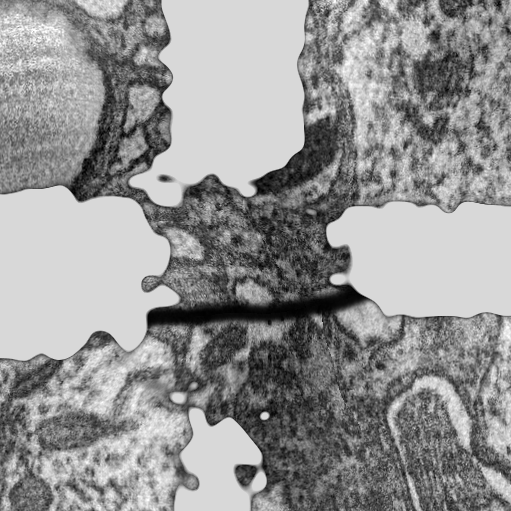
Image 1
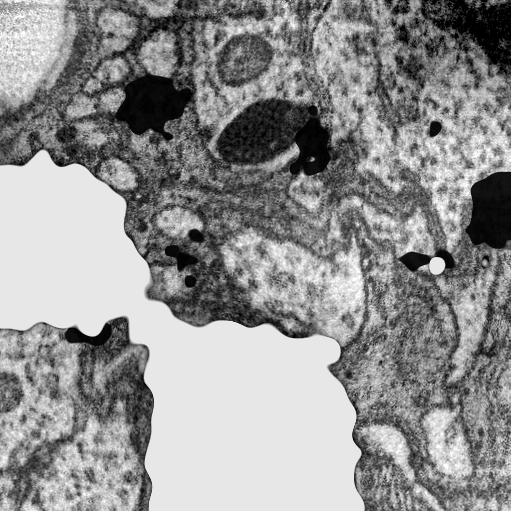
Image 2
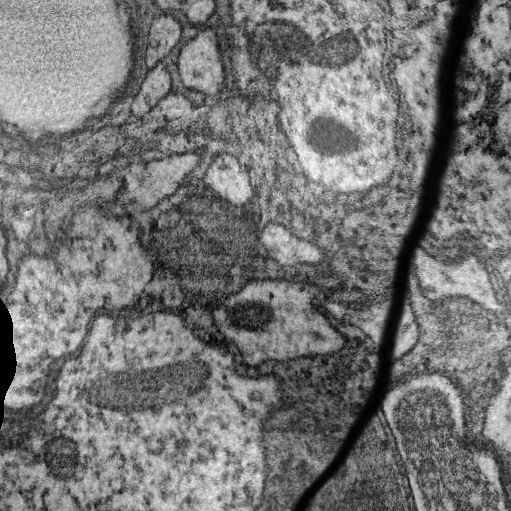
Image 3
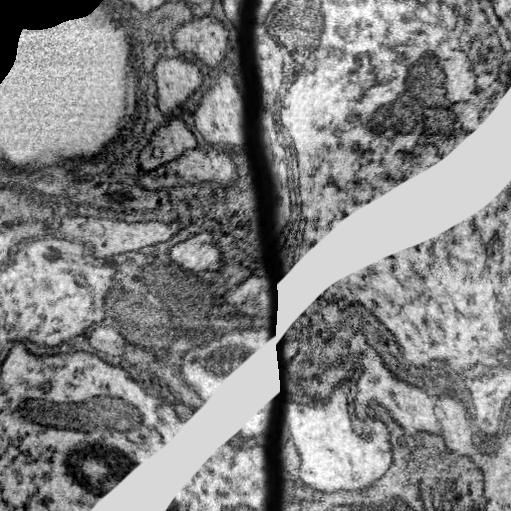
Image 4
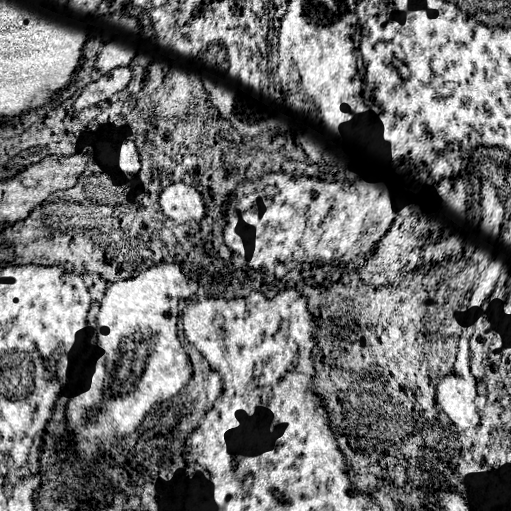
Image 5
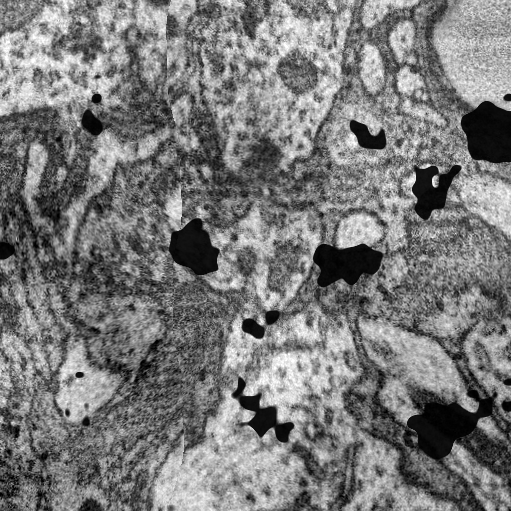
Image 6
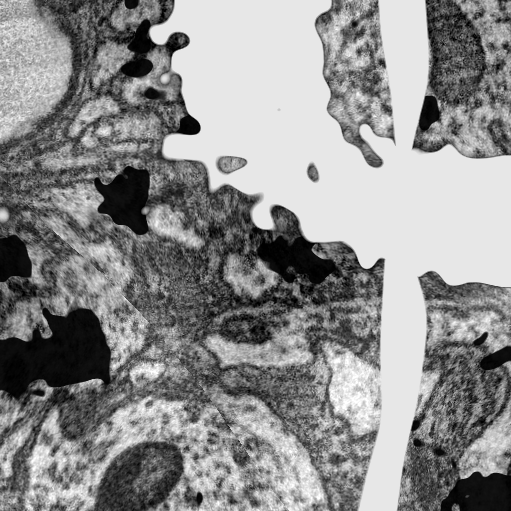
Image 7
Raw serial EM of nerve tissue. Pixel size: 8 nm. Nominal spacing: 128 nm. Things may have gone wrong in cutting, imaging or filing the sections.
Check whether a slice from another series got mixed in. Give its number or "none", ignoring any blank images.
none

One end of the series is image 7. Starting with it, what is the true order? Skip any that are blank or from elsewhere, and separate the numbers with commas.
7, 4, 3, 1, 2, 5, 6

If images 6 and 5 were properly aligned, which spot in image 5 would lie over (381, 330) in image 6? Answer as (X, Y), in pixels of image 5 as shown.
(154, 292)

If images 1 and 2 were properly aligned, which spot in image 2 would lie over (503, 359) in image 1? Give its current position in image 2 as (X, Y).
(459, 401)

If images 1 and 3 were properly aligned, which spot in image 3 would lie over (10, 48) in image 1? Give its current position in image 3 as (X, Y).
(44, 4)

